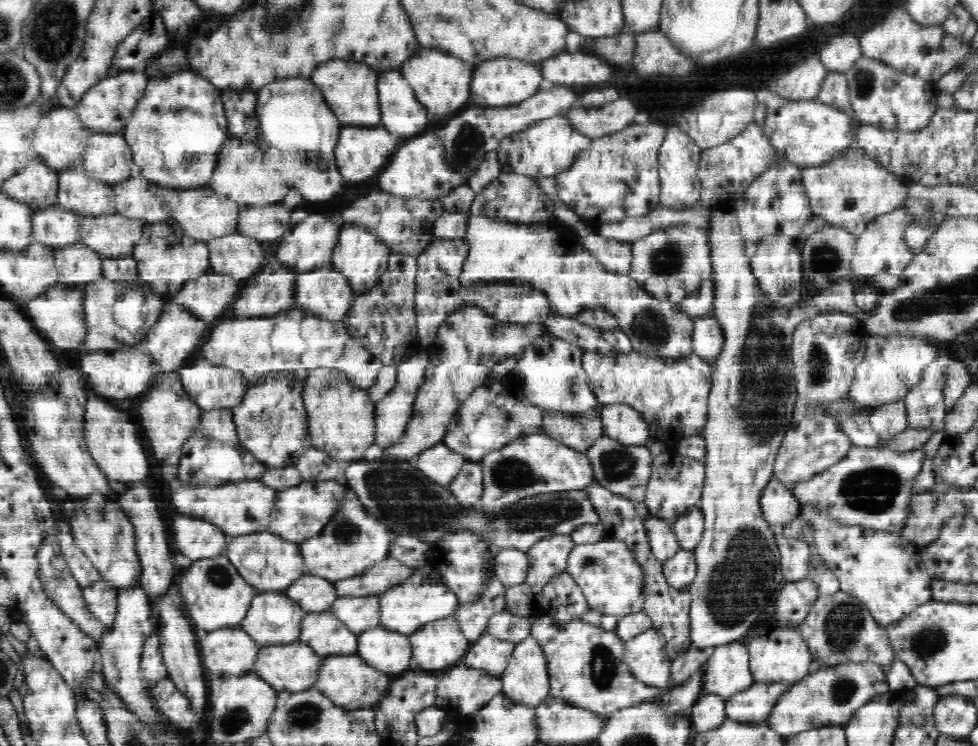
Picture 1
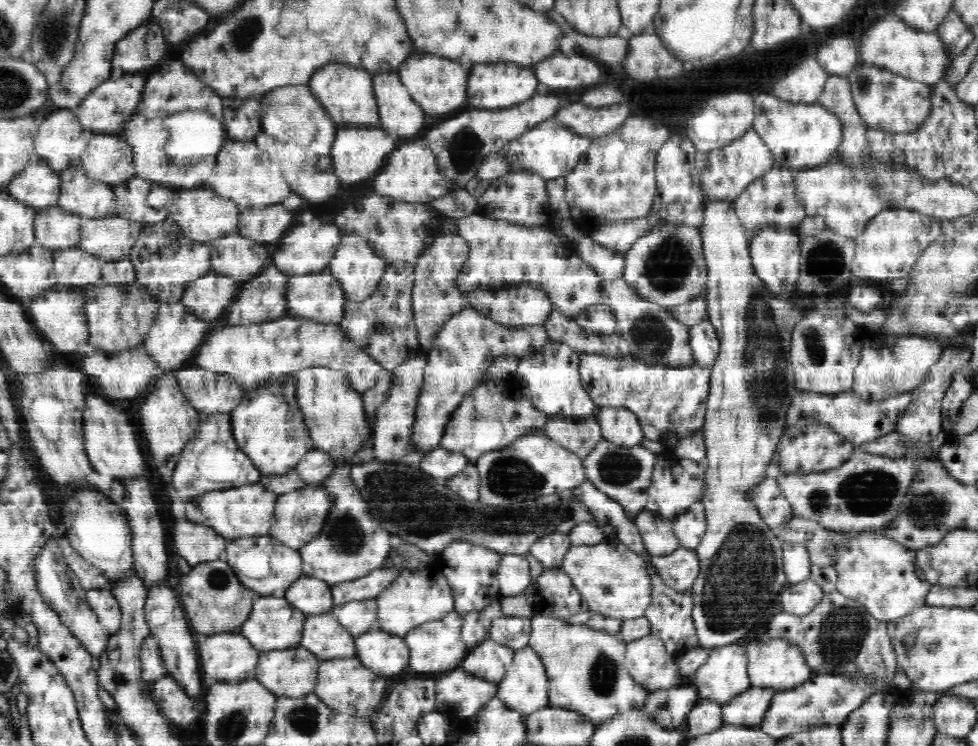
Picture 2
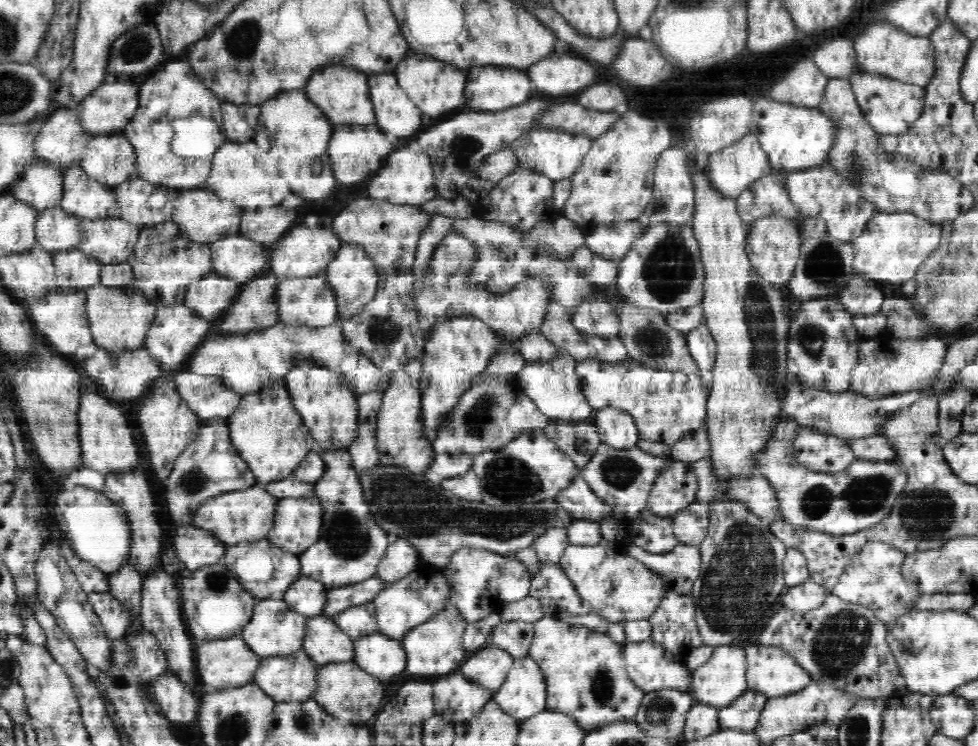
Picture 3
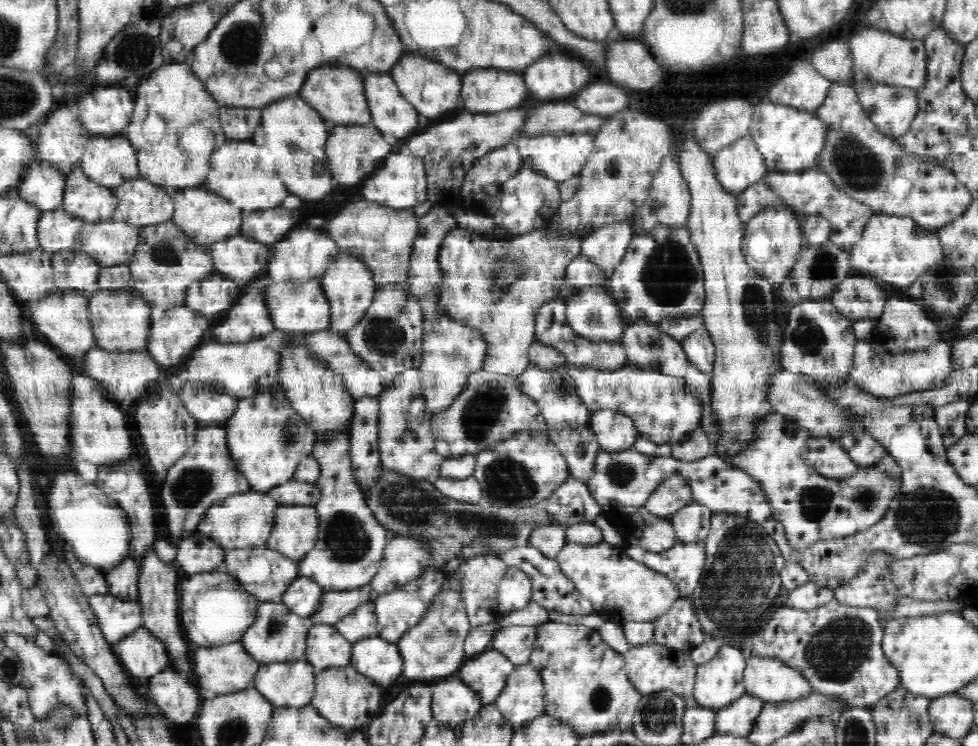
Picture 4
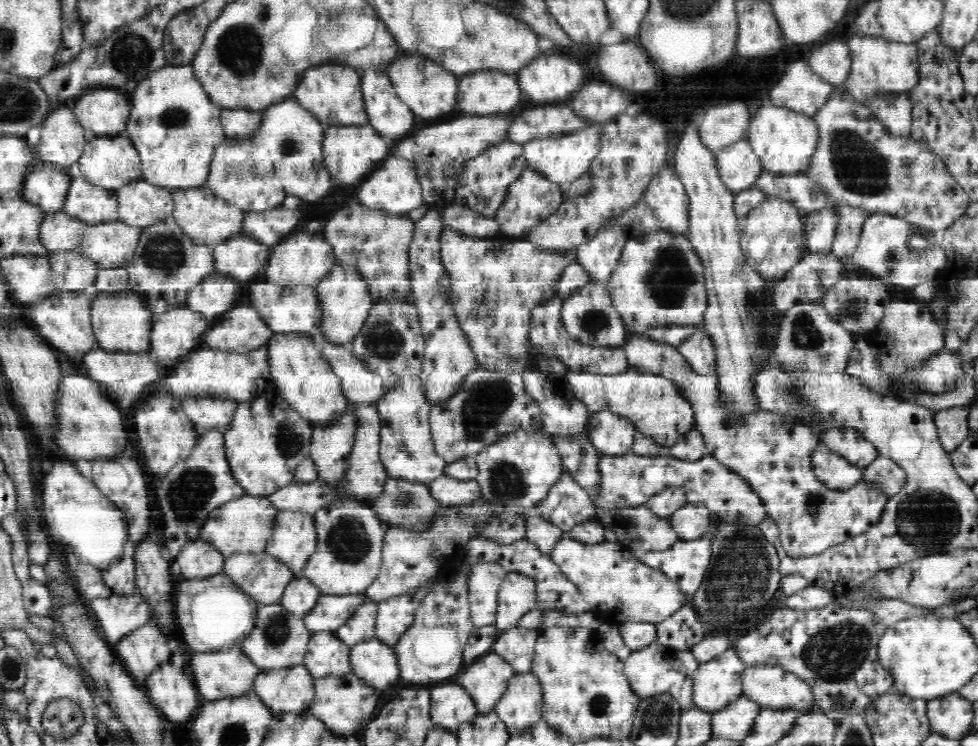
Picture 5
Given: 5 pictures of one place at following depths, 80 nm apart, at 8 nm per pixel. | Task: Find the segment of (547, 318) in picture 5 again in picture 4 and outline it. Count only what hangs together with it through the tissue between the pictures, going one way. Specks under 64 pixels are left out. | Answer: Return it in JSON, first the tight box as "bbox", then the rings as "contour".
{"bbox":[535,298,627,370],"contour":[[[557,298],[548,302],[538,310],[535,322],[535,338],[546,346],[553,346],[561,352],[568,365],[574,367],[594,367],[598,370],[619,370],[627,363],[627,354],[622,343],[619,342],[596,342],[588,340],[576,334],[566,322],[566,304],[563,299]]]}

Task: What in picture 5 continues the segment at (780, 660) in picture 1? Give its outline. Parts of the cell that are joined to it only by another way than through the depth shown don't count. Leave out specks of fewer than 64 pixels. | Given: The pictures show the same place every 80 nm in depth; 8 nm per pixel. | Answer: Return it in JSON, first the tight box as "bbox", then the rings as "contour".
{"bbox":[742,663,813,712],"contour":[[[756,663],[746,667],[742,679],[743,695],[753,699],[762,709],[772,707],[774,709],[796,709],[809,712],[813,710],[813,692],[805,679],[798,678],[793,671],[785,670],[777,663]]]}

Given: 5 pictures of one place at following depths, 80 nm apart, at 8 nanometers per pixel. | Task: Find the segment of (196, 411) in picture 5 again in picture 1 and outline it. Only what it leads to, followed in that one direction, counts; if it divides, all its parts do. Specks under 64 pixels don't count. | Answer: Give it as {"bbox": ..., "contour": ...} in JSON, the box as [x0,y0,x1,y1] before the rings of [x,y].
{"bbox":[178,356,249,410],"contour":[[[197,356],[178,370],[182,385],[201,410],[233,409],[249,389],[245,376],[233,368],[217,366],[208,359]]]}

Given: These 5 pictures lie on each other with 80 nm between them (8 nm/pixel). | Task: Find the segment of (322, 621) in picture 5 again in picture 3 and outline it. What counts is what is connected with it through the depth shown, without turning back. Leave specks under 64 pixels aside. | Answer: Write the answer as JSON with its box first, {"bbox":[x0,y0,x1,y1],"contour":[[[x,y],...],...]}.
{"bbox":[322,574,385,619],"contour":[[[374,574],[370,578],[363,579],[362,582],[329,588],[328,600],[322,615],[333,619],[339,611],[344,611],[347,607],[373,601],[385,586],[380,575]]]}

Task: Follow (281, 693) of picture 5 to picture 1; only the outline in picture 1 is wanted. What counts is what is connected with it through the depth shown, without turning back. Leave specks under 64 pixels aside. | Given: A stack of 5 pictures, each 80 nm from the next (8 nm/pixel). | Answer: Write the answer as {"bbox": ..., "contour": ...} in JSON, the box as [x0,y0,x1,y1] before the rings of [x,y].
{"bbox":[253,640,323,691],"contour":[[[300,640],[288,643],[271,643],[261,647],[253,671],[262,680],[270,683],[277,691],[300,691],[314,687],[318,680],[319,668],[323,657],[314,652],[305,642]]]}

